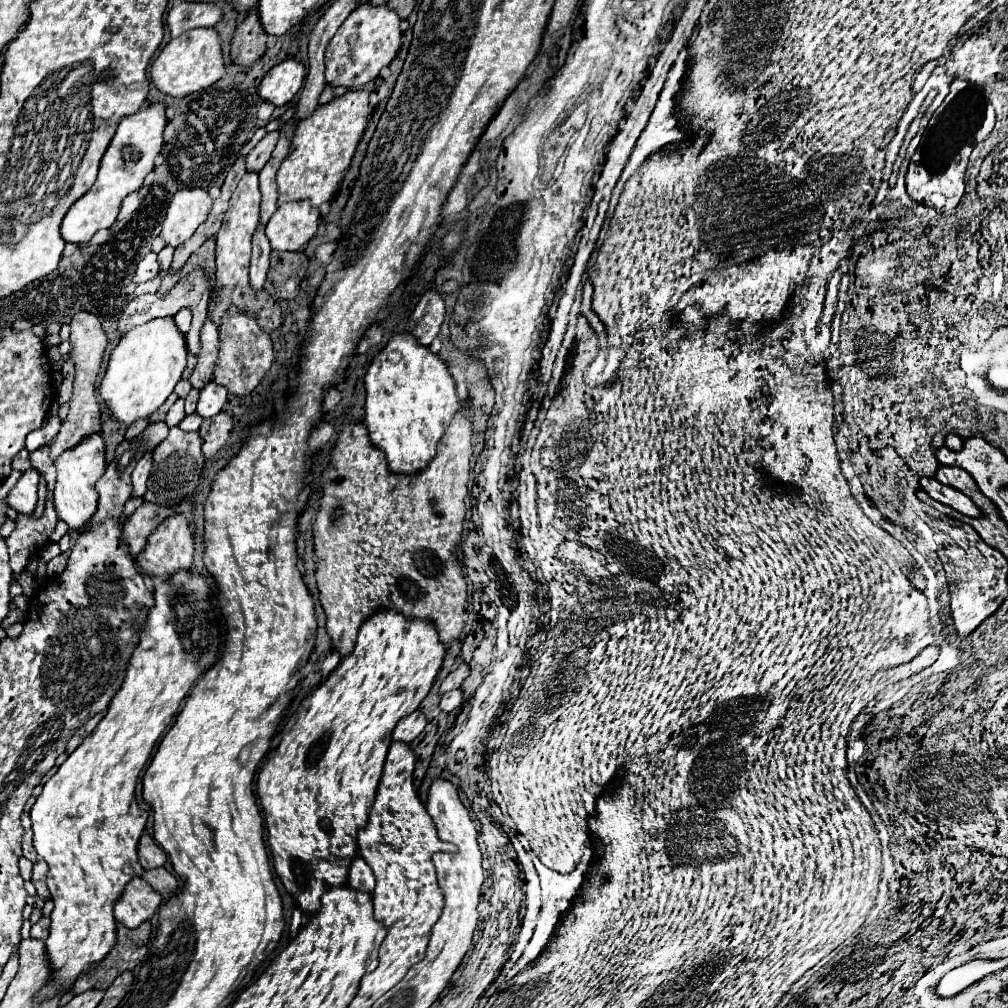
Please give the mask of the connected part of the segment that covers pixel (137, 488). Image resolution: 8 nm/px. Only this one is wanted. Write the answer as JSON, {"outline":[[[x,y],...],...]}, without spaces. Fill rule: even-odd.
{"outline":[[[145,452],[143,458],[137,462],[135,470],[133,470],[133,496],[143,496],[147,490],[147,478],[149,478],[149,470],[153,464],[153,456],[151,452]]]}

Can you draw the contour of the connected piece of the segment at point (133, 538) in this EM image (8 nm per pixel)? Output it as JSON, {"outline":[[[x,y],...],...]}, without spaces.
{"outline":[[[143,502],[143,506],[139,506],[127,518],[127,522],[123,524],[121,542],[125,542],[129,546],[133,558],[137,558],[143,552],[143,548],[147,544],[147,538],[161,524],[161,520],[165,520],[171,514],[173,514],[173,510],[169,510],[169,508]]]}

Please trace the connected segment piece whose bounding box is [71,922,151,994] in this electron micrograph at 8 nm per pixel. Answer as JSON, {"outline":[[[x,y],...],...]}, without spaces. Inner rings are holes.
{"outline":[[[143,922],[139,928],[127,928],[125,924],[117,924],[117,946],[99,964],[81,972],[71,992],[81,994],[91,988],[107,990],[119,972],[133,970],[145,958],[149,936],[149,922]]]}

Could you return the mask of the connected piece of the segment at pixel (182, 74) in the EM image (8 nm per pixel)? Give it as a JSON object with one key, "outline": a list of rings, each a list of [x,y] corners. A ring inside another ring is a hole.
{"outline":[[[193,28],[191,32],[185,32],[183,36],[173,38],[155,58],[151,66],[151,80],[153,84],[169,96],[187,96],[197,90],[209,88],[223,76],[225,72],[225,62],[223,62],[223,52],[221,52],[221,42],[219,34],[215,28]]]}

